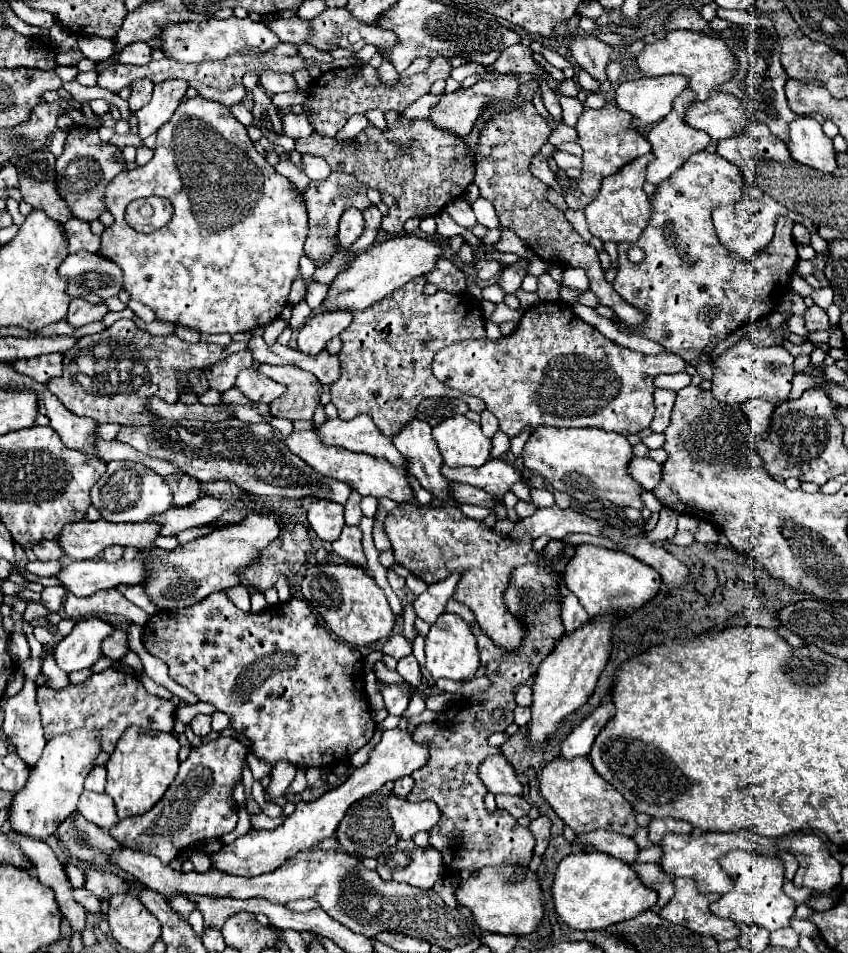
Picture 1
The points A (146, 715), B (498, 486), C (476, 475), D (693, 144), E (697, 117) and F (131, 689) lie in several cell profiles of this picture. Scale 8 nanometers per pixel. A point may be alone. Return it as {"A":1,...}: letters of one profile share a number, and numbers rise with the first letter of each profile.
{"A":1,"B":2,"C":2,"D":3,"E":4,"F":1}

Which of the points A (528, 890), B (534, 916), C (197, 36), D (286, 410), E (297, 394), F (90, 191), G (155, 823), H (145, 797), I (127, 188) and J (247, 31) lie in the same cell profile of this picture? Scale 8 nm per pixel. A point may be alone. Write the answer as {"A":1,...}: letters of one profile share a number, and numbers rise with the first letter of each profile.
{"A":1,"B":1,"C":2,"D":3,"E":3,"F":4,"G":5,"H":6,"I":7,"J":2}

